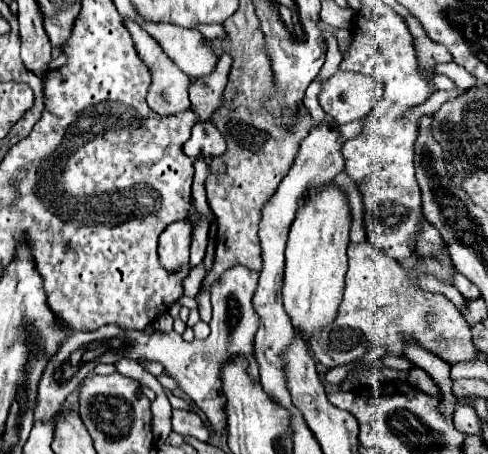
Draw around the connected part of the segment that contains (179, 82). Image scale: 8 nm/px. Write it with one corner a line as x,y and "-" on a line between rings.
124,19
124,23
126,23
126,27
128,27
128,31
132,33
132,39
134,39
134,43
136,43
136,49
138,49
138,55
140,55
140,59
148,65
148,69
150,69
150,75
152,75
152,83
150,83
150,87
148,87
148,95
146,95
146,103
148,103
148,107
156,113
156,115
160,115
160,117
168,117
168,115
176,115
176,113
182,113
182,111
186,111
186,109
190,109
190,99
188,99
188,87
190,87
190,83
192,83
192,79
186,75
186,73
182,73
166,55
164,55
164,51
162,51
162,47
146,33
146,31
142,31
134,21
130,21
130,19

